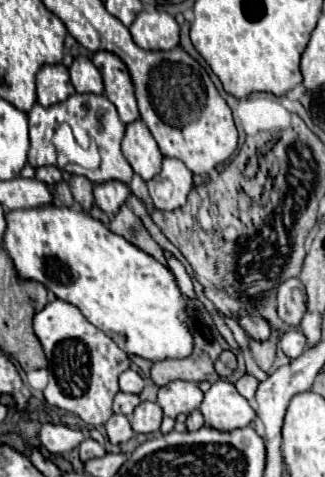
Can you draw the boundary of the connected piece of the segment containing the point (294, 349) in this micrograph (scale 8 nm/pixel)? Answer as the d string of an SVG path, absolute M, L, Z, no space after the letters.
M287 331L281 341L279 341L279 347L283 349L283 353L289 357L289 359L297 359L305 349L307 349L307 339L301 331Z

